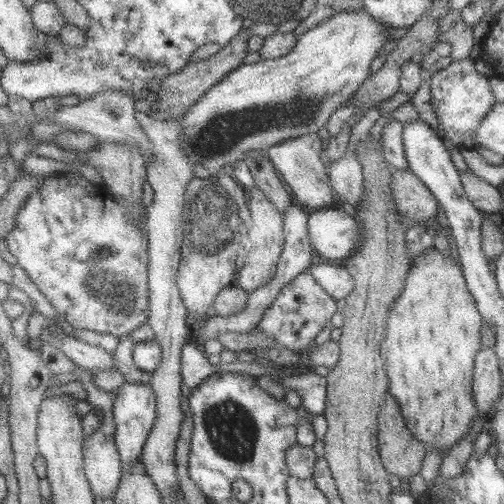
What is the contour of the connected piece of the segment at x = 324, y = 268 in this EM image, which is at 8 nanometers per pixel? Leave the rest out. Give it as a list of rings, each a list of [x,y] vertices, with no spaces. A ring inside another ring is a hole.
[[[317,260],[309,269],[313,271],[317,282],[335,300],[346,299],[355,290],[355,279],[345,265],[335,265],[329,260]]]

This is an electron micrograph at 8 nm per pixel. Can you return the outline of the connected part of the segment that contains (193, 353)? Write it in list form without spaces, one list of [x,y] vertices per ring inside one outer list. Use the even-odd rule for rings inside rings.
[[[194,339],[185,342],[181,360],[183,363],[184,384],[191,391],[217,372],[215,366],[209,362],[208,355]]]

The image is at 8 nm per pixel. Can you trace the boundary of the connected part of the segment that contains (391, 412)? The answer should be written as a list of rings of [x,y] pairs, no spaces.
[[[390,393],[381,406],[380,431],[380,456],[385,469],[401,481],[419,475],[429,448],[409,431],[400,401]]]

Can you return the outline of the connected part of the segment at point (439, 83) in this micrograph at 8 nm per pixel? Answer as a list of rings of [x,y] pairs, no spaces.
[[[474,59],[452,60],[445,68],[441,68],[432,75],[432,104],[437,111],[437,117],[443,123],[444,136],[448,137],[457,147],[476,147],[481,144],[477,131],[485,115],[496,106],[496,94],[492,90],[491,78],[477,72]]]

